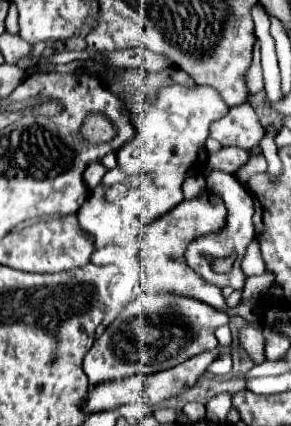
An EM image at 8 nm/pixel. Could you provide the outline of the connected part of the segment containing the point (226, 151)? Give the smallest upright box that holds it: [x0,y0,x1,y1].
[204,146,250,176]

